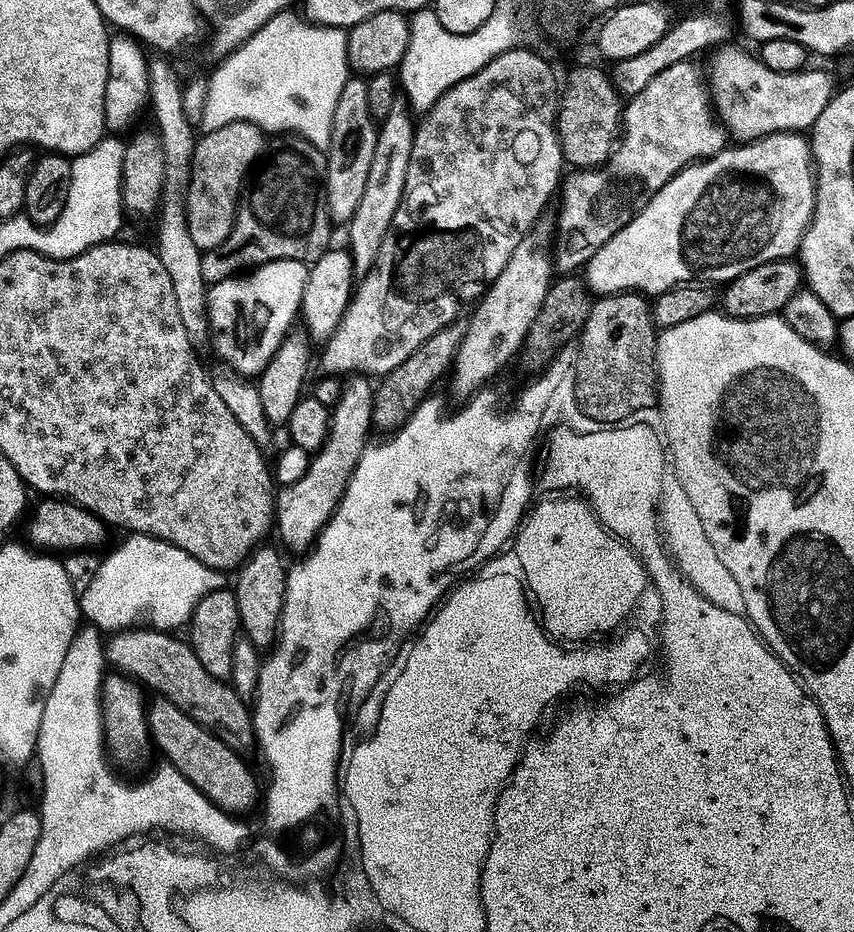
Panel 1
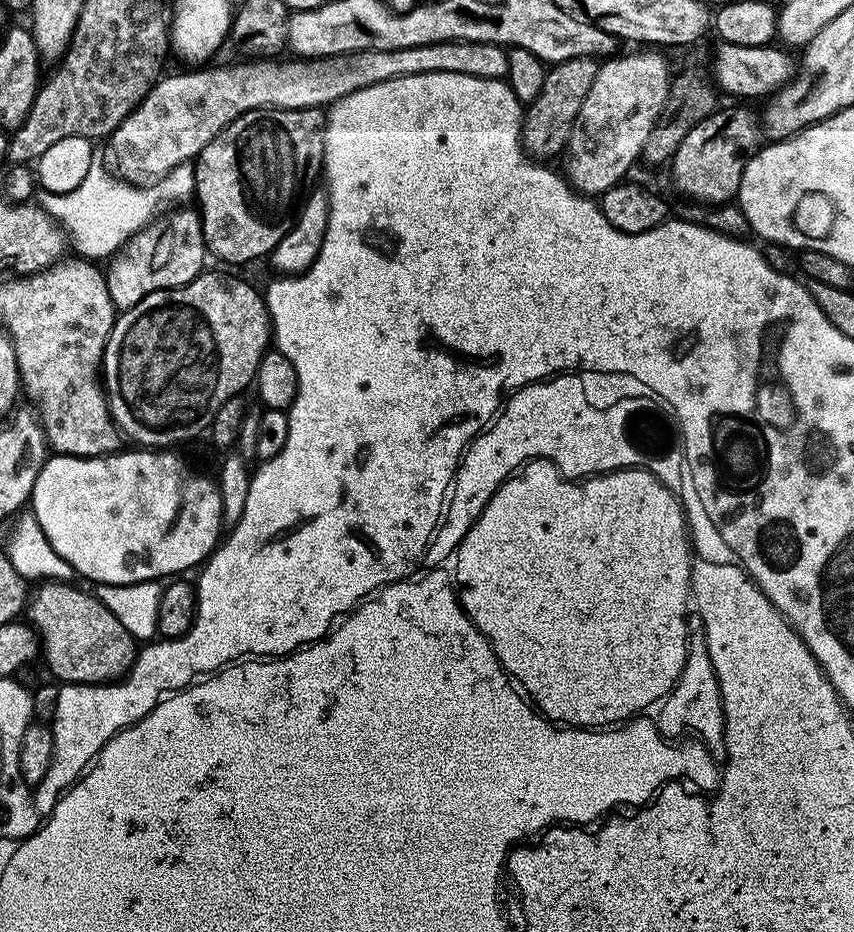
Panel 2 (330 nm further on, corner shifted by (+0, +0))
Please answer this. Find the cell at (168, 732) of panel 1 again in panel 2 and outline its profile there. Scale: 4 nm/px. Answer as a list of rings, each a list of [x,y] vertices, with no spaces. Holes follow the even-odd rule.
[[[44,582],[39,585],[40,588],[31,593],[30,603],[26,609],[26,620],[32,628],[35,629],[36,635],[42,645],[42,660],[48,663],[48,668],[61,681],[61,685],[70,684],[114,684],[117,683],[131,672],[136,664],[138,655],[138,642],[106,610],[106,606],[95,595],[83,592],[80,588],[75,588],[72,582]]]

